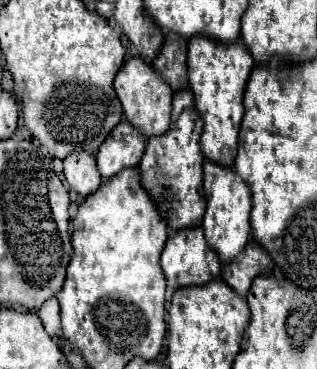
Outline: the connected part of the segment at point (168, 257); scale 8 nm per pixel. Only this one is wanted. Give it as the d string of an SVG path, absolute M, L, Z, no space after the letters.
M180 230L180 234L174 234L168 238L166 248L162 252L162 272L166 276L166 298L170 300L170 296L186 286L204 286L208 282L212 282L214 278L220 276L220 262L216 262L216 254L210 256L208 244L204 242L204 232L202 230Z

